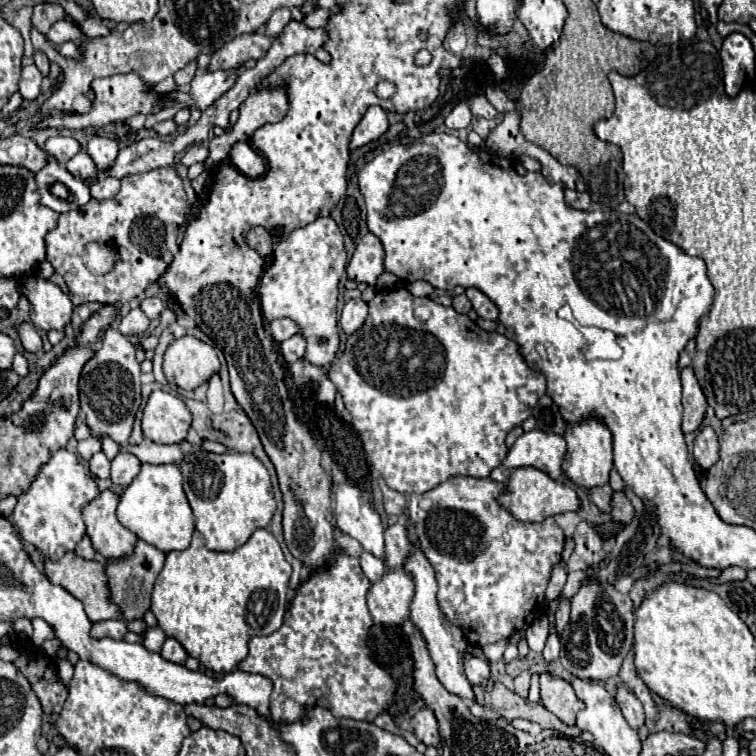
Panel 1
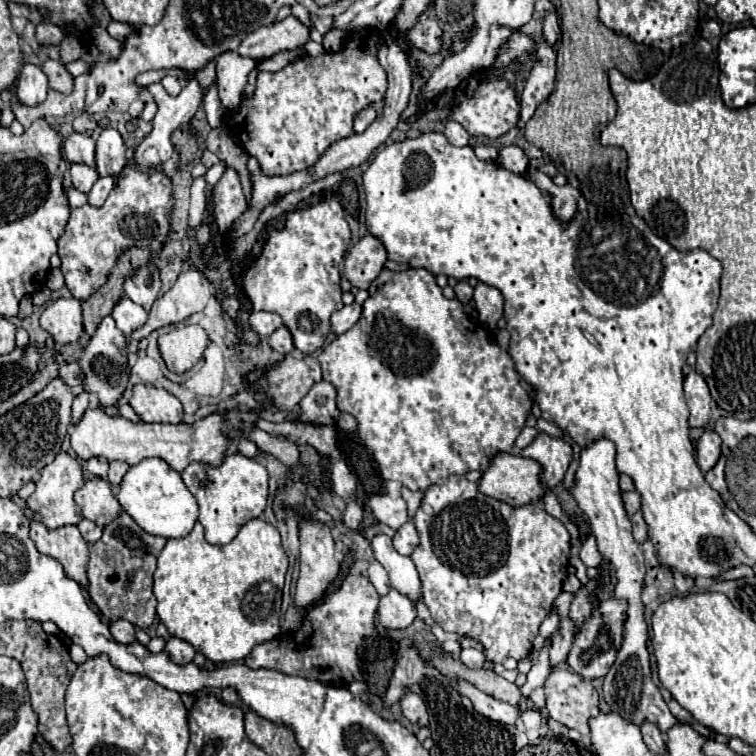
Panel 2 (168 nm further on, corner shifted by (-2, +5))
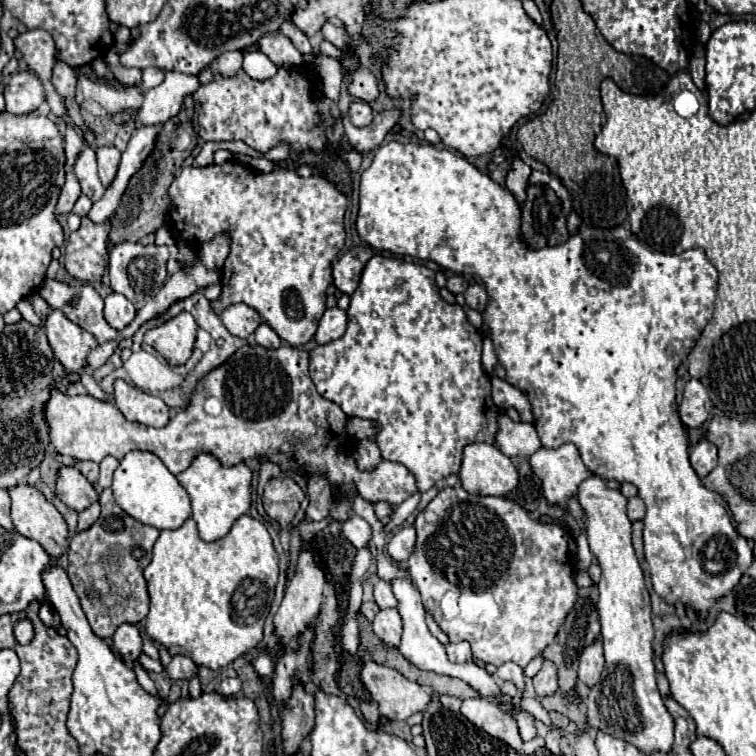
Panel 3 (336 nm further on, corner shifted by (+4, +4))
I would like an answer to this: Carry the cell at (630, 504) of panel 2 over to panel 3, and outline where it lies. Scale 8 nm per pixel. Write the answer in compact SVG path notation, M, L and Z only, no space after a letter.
M638 496L628 498L628 518L630 518L632 522L634 522L634 520L642 520L642 518L644 518L644 512L646 512L644 502L642 502Z

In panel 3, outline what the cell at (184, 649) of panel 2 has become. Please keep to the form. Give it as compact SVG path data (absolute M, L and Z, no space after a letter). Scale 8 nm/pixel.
M172 656L172 662L166 666L166 672L170 678L178 680L178 678L184 678L184 680L190 680L198 674L198 666L188 658L188 656Z

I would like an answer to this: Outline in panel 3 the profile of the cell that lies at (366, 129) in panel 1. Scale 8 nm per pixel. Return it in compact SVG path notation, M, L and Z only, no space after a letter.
M354 102L350 106L350 120L354 126L368 126L372 122L372 108L366 102Z

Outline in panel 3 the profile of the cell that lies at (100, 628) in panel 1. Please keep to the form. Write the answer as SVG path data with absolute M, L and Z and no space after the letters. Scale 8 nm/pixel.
M132 624L118 626L118 630L112 636L112 642L126 664L132 664L138 660L138 656L142 652L142 638L140 638L140 632L136 626L132 626Z

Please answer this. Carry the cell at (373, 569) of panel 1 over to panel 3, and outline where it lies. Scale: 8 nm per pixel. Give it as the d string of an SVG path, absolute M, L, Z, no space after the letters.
M378 580L374 584L374 600L380 608L390 608L390 606L396 606L396 598L392 596L392 588L386 580Z

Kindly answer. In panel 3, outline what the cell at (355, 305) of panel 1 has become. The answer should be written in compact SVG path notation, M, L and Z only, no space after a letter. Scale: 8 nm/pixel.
M330 308L324 312L318 332L316 332L316 342L318 344L328 344L336 338L340 338L346 332L346 324L348 324L348 314L346 310L340 308Z

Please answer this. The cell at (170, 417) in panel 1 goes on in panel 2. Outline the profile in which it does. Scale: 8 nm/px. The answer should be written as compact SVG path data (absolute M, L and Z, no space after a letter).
M134 385L130 407L146 423L180 423L182 403L166 389L152 385Z

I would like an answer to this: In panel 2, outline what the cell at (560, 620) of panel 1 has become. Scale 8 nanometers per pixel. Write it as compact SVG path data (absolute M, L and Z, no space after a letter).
M566 617L566 619L560 621L558 633L554 635L554 641L552 641L552 647L550 647L550 665L552 667L558 667L558 665L566 663L566 655L570 653L572 639L574 639L574 625Z

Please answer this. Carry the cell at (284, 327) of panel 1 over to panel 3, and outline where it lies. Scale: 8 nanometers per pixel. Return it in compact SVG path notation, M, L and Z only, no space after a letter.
M232 304L232 306L224 308L220 318L230 334L244 338L244 340L250 340L252 334L256 332L256 328L262 324L260 314L246 304Z

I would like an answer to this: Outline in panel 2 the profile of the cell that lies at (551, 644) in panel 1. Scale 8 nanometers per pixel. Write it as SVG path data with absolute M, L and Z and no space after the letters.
M564 667L552 669L544 683L546 709L550 717L580 731L582 737L590 733L588 719L598 715L598 693L590 681Z

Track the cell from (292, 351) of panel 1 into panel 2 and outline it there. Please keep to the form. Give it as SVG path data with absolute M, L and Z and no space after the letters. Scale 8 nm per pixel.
M278 327L278 331L274 331L274 335L268 337L268 345L270 345L274 351L282 353L282 355L294 351L292 335L290 335L290 331L288 331L286 327Z

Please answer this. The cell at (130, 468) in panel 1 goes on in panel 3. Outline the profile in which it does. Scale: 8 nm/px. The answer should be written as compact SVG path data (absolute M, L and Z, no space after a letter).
M108 456L108 458L104 458L100 462L100 478L98 478L98 486L100 488L110 488L112 474L114 474L116 468L118 468L118 460L112 458L112 456Z

